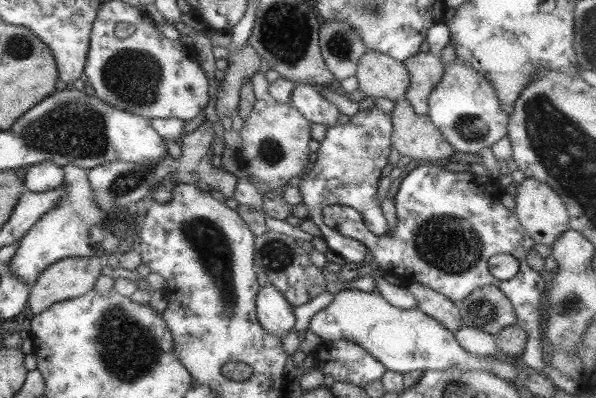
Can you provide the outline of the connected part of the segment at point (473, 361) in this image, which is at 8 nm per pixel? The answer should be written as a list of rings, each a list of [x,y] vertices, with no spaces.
[[[344,289],[335,291],[335,295],[330,296],[333,303],[325,309],[317,311],[311,316],[308,330],[316,333],[321,340],[346,339],[352,344],[360,345],[366,349],[379,363],[382,363],[389,371],[395,373],[411,373],[411,371],[429,371],[457,368],[460,370],[485,370],[494,373],[494,376],[504,380],[515,379],[518,376],[517,366],[508,361],[501,362],[495,360],[489,362],[485,356],[475,356],[465,351],[456,340],[456,335],[449,331],[441,322],[429,317],[417,307],[413,309],[399,309],[389,305],[385,298],[379,294],[378,289],[372,292],[358,291],[357,289]]]

